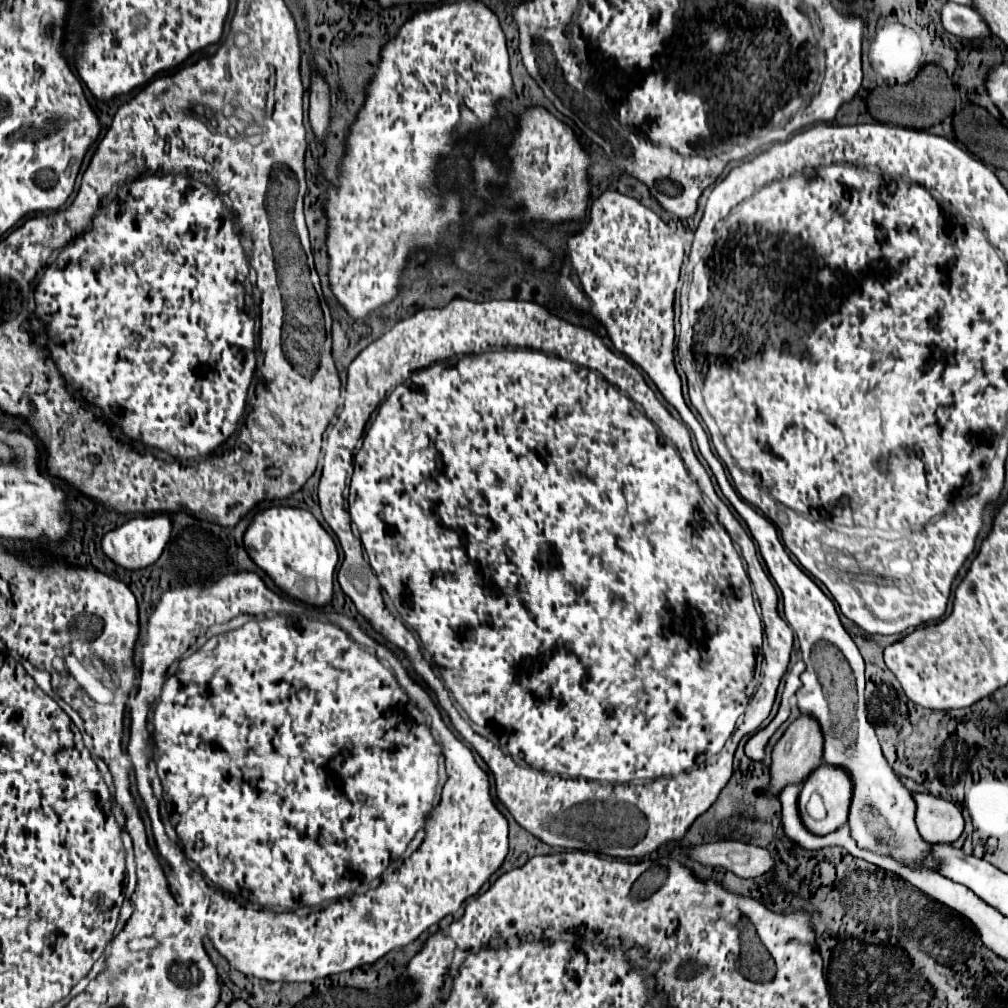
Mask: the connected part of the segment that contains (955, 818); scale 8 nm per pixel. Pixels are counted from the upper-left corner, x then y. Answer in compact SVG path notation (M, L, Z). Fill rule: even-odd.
M914 794L916 826L930 844L954 844L964 832L962 812L948 800L932 794Z

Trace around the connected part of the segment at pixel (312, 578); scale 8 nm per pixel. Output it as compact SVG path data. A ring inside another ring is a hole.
M272 506L258 512L244 534L244 546L254 564L274 580L284 595L312 606L326 606L332 600L338 550L332 536L308 510Z

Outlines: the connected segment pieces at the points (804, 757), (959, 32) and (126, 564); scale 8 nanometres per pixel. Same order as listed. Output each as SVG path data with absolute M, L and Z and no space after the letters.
M802 714L798 720L794 720L772 750L768 792L778 796L782 792L782 788L786 788L786 784L802 784L802 780L806 776L810 776L810 772L814 768L818 768L818 764L822 762L822 740L824 738L818 728L818 722L812 716Z
M946 2L942 8L942 24L950 34L964 40L990 36L988 24L982 22L982 16L978 16L978 12L970 6Z
M166 514L138 516L138 518L128 520L124 526L120 526L116 530L110 530L102 538L102 552L112 562L116 562L118 566L122 566L126 570L140 570L140 568L146 568L146 566L154 564L160 558L166 542L170 540L170 530L172 530L172 524L170 524Z

